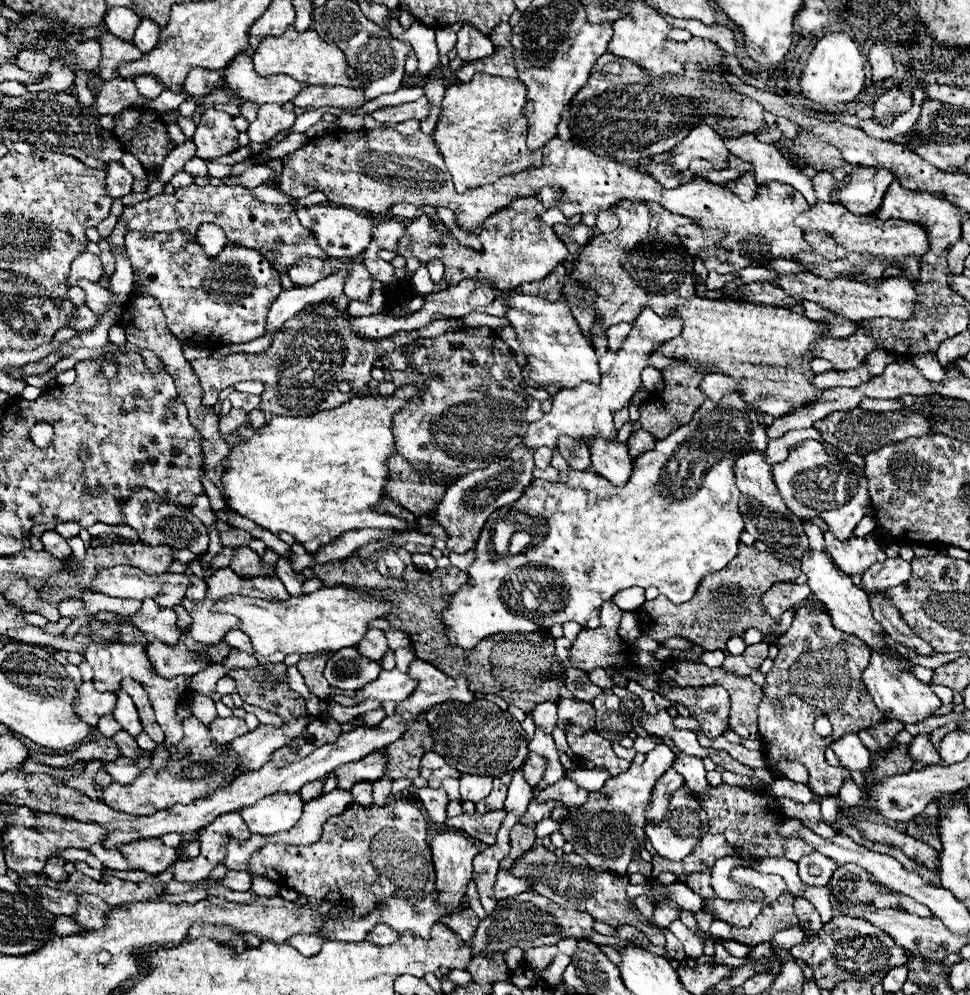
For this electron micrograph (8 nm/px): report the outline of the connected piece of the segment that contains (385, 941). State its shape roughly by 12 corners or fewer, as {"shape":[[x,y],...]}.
{"shape":[[382,924],[368,932],[372,944],[388,946],[398,938],[398,932]]}

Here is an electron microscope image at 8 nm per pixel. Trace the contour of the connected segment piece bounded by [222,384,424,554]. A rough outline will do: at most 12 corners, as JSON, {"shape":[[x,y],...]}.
{"shape":[[402,396],[240,428],[228,508],[310,554],[378,514]]}

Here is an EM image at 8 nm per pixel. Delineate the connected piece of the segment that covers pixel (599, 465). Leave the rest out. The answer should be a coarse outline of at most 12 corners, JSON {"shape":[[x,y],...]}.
{"shape":[[618,440],[590,442],[590,468],[612,486],[632,472],[628,446]]}

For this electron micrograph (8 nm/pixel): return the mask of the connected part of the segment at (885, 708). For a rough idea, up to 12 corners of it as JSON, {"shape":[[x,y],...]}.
{"shape":[[892,650],[862,682],[884,716],[918,722],[942,702]]}

